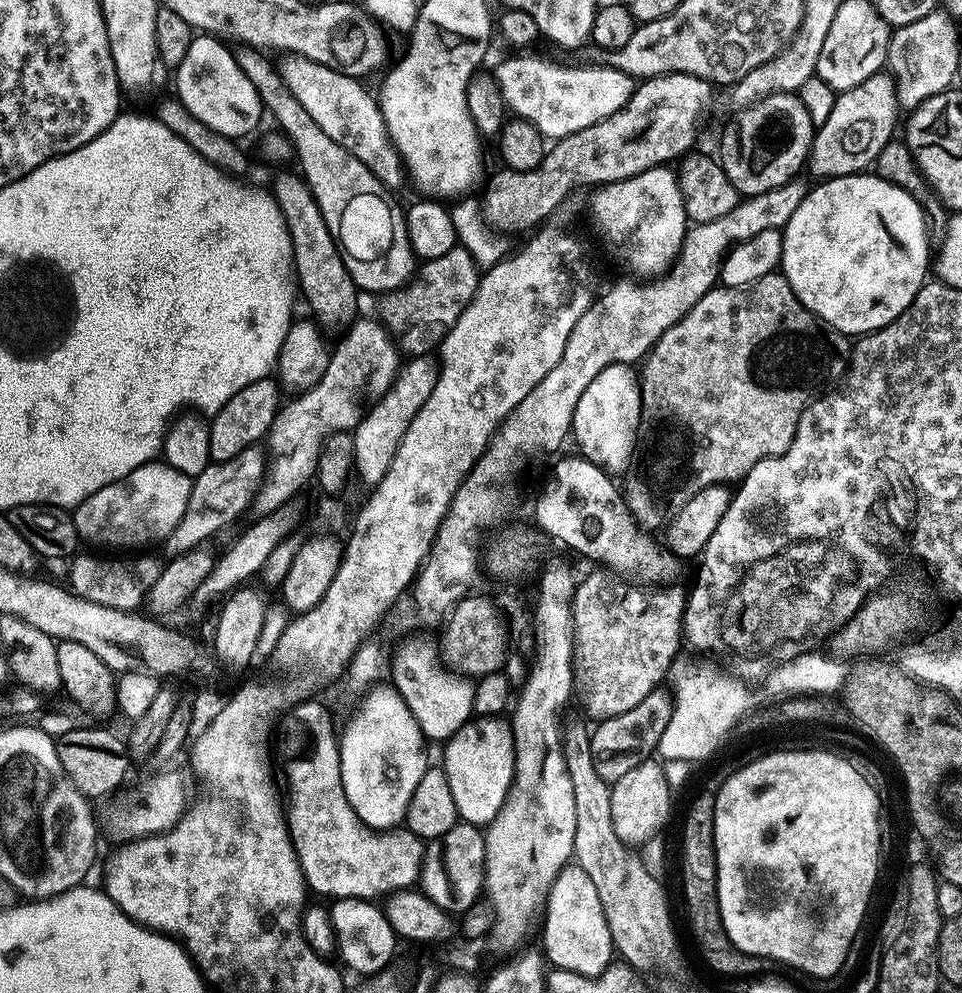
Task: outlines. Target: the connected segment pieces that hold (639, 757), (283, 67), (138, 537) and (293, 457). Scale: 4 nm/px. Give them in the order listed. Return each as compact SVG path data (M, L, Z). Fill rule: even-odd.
M667 687L655 688L634 710L626 710L626 714L611 716L599 721L591 729L592 753L596 759L598 774L609 782L622 779L630 770L634 770L642 763L651 761L659 746L659 740L670 725L674 709L674 696Z
M285 53L283 58L276 66L283 86L302 104L322 132L365 164L386 187L395 188L404 176L404 168L399 153L388 139L388 128L375 95L371 95L357 77L348 76L331 65L314 63L304 55L292 53Z
M149 462L143 464L141 468L135 468L126 479L115 480L114 483L106 485L102 490L98 490L94 493L89 500L83 500L82 503L76 505L74 509L74 519L76 521L76 529L80 535L81 541L87 542L88 540L92 544L97 544L100 548L140 548L136 550L144 550L147 544L152 544L163 541L165 537L168 537L176 526L178 526L179 519L182 518L183 512L186 510L187 499L190 498L191 488L193 481L186 474L182 474L176 468L172 468L166 462Z
M319 381L310 391L299 397L289 399L280 406L266 437L267 455L275 457L267 461L262 483L255 492L250 505L250 512L251 514L253 512L252 516L255 519L271 514L284 503L292 500L298 494L296 492L300 491L309 479L312 480L315 477L318 459L328 437L336 432L350 432L355 429L360 420L358 416L354 417L356 414L355 408L348 405L350 395L350 391L344 388L344 384L324 384Z

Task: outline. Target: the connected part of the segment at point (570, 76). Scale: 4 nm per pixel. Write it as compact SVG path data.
M518 56L508 58L494 70L500 83L505 105L519 119L524 119L548 140L557 140L592 126L624 108L636 89L635 79L614 68L590 66L558 66L546 60Z

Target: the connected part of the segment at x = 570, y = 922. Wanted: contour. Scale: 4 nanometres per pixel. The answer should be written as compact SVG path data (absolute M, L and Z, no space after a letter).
M576 862L565 864L548 890L544 916L544 948L549 965L583 976L597 976L614 960L614 947L602 901L586 870Z

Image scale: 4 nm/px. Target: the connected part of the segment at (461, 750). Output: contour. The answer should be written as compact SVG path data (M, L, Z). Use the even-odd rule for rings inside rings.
M480 714L463 724L443 745L442 767L454 794L461 821L487 826L496 819L514 783L516 747L512 745L512 725L496 714Z

